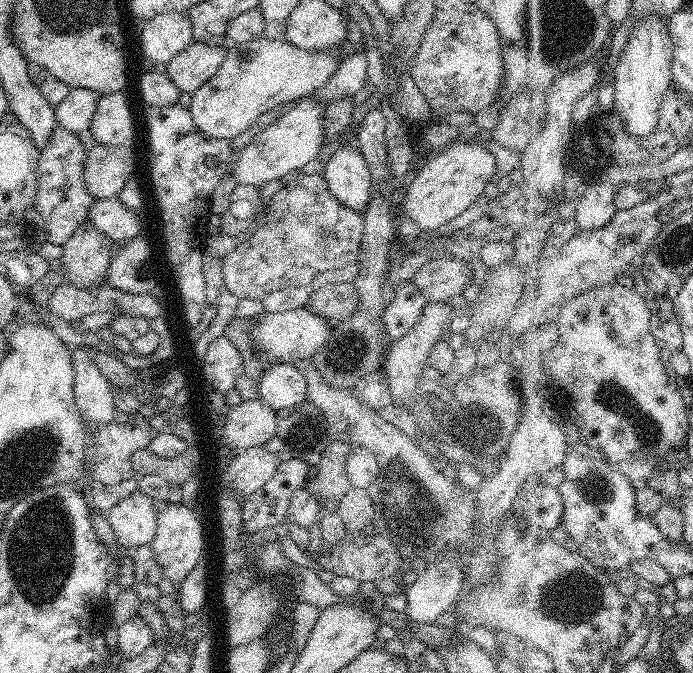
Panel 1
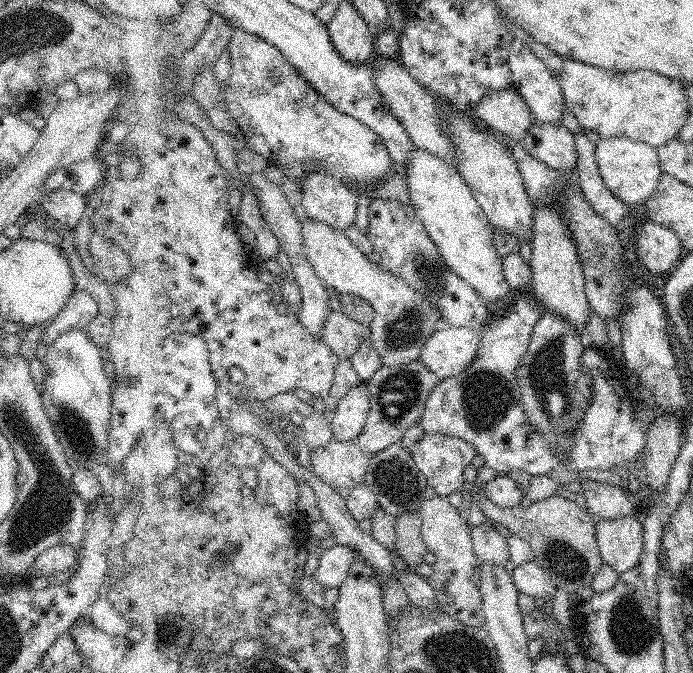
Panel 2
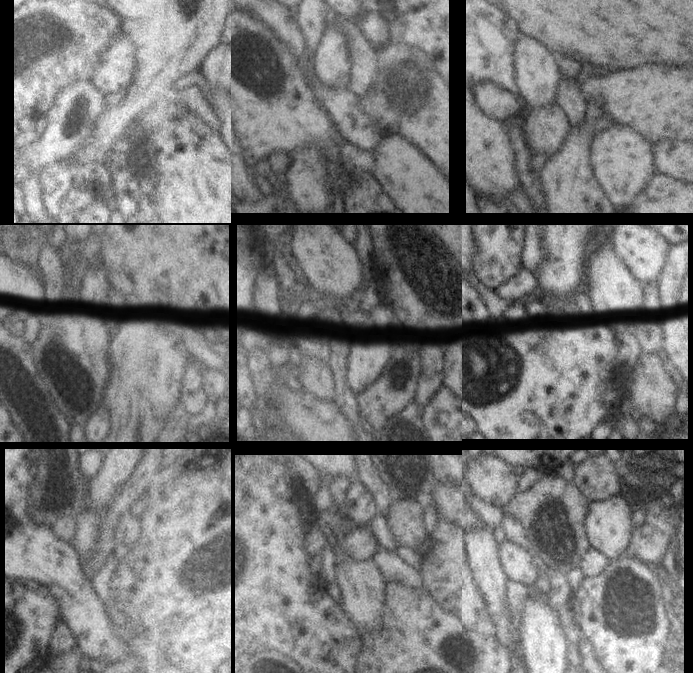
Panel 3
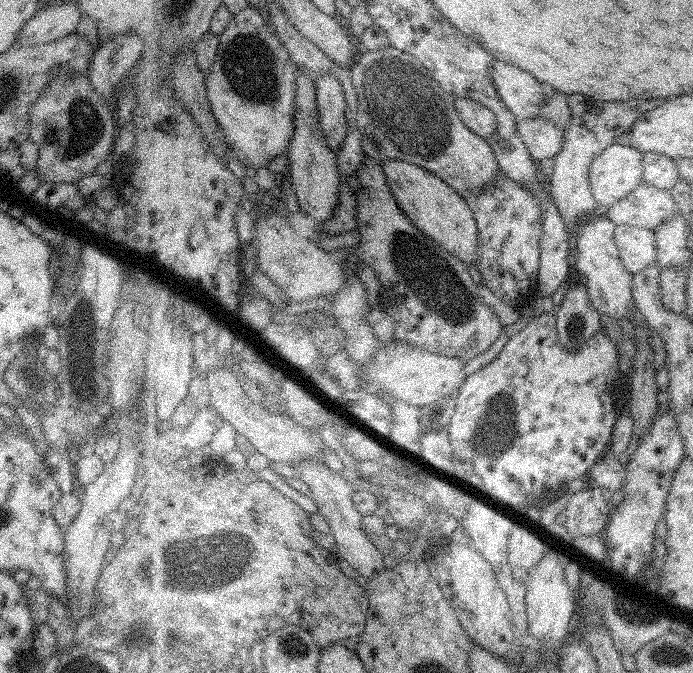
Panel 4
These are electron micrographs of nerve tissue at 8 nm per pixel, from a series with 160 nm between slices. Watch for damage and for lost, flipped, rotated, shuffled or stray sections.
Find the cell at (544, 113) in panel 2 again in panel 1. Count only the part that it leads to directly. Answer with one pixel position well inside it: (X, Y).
(162, 38)

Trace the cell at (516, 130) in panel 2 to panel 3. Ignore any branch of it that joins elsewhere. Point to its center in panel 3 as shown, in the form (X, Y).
(500, 103)

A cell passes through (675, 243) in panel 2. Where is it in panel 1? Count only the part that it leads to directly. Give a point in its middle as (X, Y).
(119, 226)

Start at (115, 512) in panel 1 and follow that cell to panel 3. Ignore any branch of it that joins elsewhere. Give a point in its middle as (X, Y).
(609, 525)

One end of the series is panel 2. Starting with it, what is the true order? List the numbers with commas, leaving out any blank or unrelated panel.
2, 3, 4, 1

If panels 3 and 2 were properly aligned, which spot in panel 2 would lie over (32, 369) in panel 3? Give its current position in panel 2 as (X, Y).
(35, 401)

